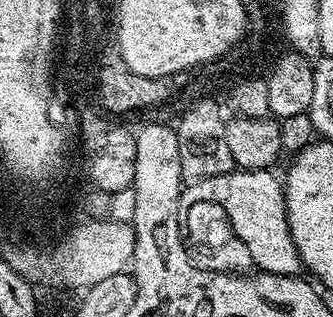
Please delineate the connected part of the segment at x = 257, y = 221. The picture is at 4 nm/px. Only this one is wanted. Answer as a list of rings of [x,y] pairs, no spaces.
[[[239,170],[211,178],[191,181],[181,201],[189,204],[198,201],[212,201],[222,205],[230,217],[235,236],[248,246],[252,260],[259,271],[268,274],[297,275],[303,269],[292,232],[288,228],[286,195],[283,183],[270,170]]]

